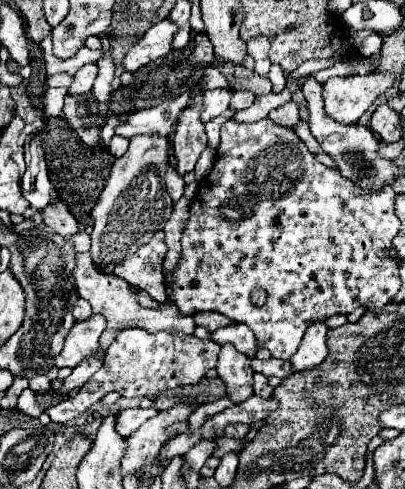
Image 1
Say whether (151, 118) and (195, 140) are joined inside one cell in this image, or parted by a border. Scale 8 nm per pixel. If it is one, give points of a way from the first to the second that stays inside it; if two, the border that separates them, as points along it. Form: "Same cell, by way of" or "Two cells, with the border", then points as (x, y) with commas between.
Two cells, with the border (171, 137), (181, 111), (190, 104), (192, 94), (199, 92), (201, 89)

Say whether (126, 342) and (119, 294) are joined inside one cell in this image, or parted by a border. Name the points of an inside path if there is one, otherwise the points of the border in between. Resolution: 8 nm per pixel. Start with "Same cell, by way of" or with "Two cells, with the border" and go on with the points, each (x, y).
Two cells, with the border (105, 353), (109, 345), (125, 329), (139, 328), (145, 329), (149, 333), (166, 331), (174, 334), (193, 334)

